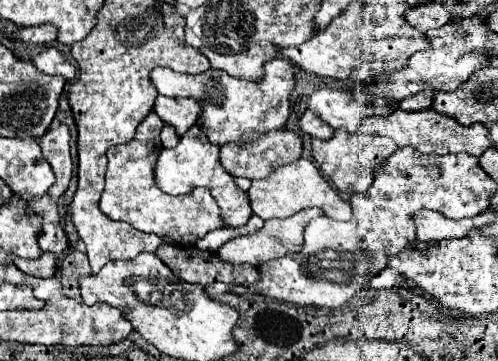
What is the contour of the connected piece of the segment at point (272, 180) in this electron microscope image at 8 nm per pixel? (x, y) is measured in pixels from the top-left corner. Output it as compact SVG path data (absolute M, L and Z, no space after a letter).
M304 157L276 167L264 179L252 181L252 187L248 189L248 199L250 199L252 211L258 217L262 217L264 221L272 219L272 217L288 217L306 207L320 207L320 209L324 209L324 215L328 215L332 219L350 219L350 215L352 215L350 203L344 201L336 193L336 189L324 175L320 175L320 169L314 165L314 161L304 159Z

